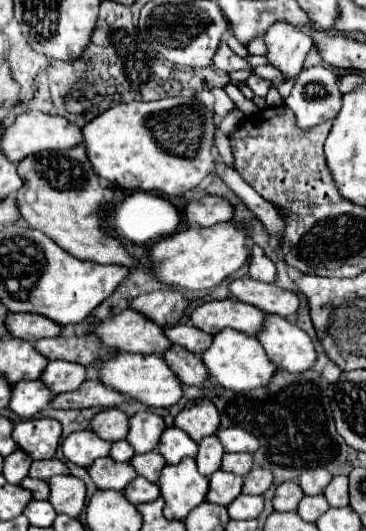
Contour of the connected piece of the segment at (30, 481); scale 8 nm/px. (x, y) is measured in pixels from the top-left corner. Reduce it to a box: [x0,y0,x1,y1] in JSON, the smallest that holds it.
[20,478,48,500]

